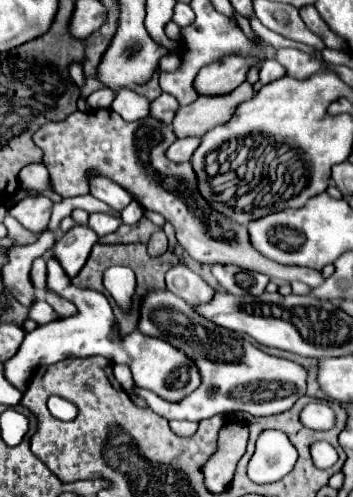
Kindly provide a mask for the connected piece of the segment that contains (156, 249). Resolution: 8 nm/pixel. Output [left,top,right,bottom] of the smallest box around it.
[149,228,167,256]

